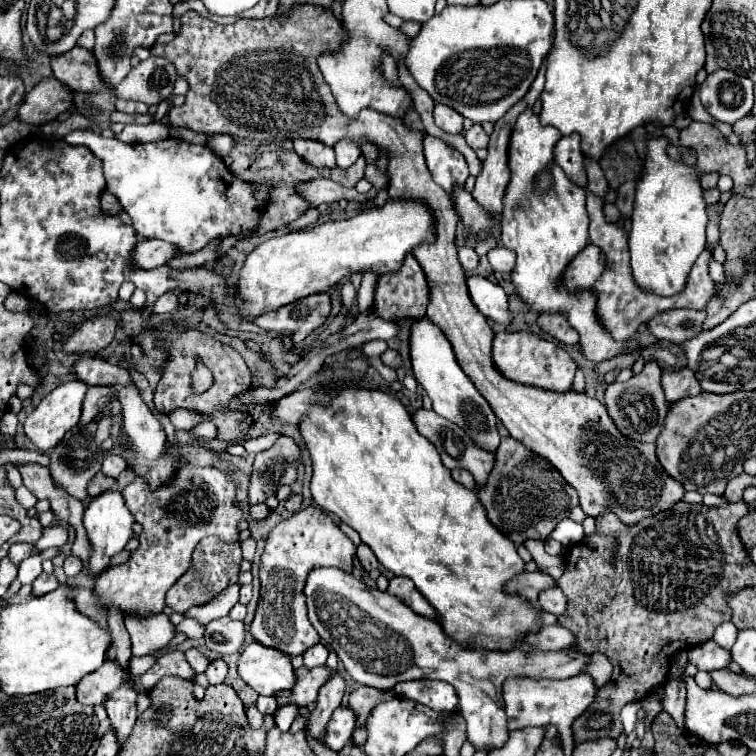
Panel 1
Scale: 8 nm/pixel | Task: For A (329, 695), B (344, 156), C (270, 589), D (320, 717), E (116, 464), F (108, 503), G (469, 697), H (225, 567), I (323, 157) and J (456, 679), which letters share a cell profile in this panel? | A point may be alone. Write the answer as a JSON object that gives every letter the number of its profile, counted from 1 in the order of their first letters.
{"A":1,"B":2,"C":3,"D":1,"E":4,"F":5,"G":6,"H":7,"I":8,"J":6}

